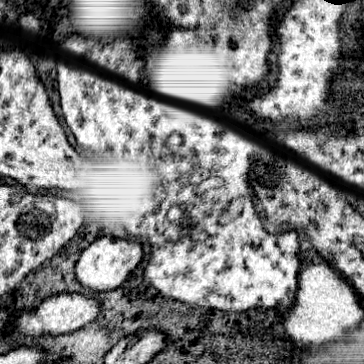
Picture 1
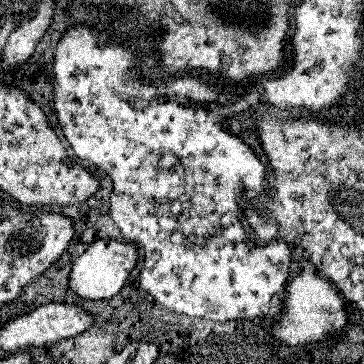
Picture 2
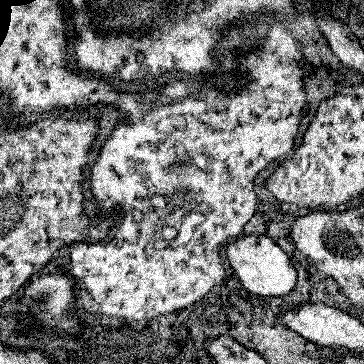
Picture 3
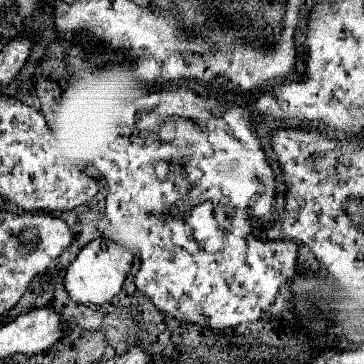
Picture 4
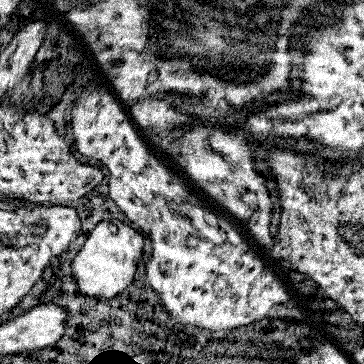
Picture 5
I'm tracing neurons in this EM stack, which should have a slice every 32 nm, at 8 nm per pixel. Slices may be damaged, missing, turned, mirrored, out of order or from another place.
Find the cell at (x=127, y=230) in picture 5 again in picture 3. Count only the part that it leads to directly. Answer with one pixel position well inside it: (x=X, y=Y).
(x=266, y=271)

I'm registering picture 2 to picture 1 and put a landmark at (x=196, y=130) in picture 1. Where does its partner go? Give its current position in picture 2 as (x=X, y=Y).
(x=186, y=148)

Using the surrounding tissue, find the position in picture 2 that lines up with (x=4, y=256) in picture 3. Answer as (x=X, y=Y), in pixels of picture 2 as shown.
(x=358, y=254)

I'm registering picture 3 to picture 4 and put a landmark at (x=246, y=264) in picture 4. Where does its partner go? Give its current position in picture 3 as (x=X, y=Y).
(x=117, y=263)

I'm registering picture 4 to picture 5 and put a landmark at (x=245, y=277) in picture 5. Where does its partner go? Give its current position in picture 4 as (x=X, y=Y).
(x=228, y=282)

